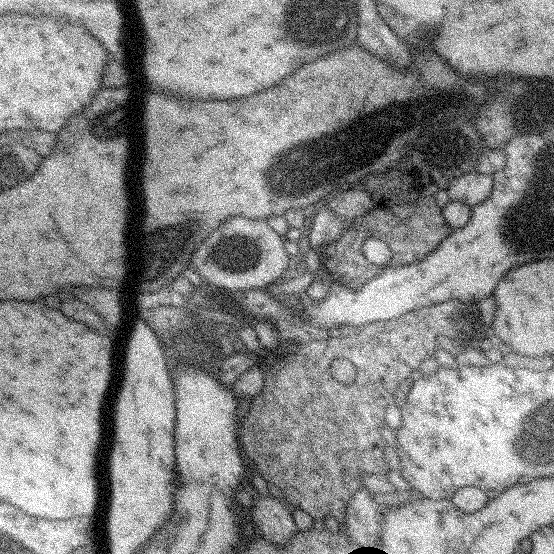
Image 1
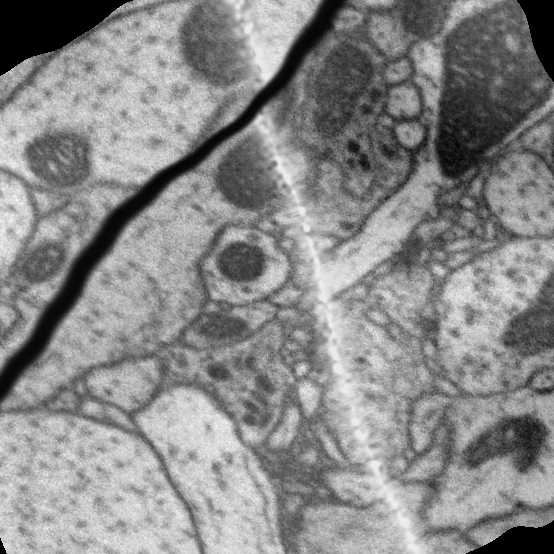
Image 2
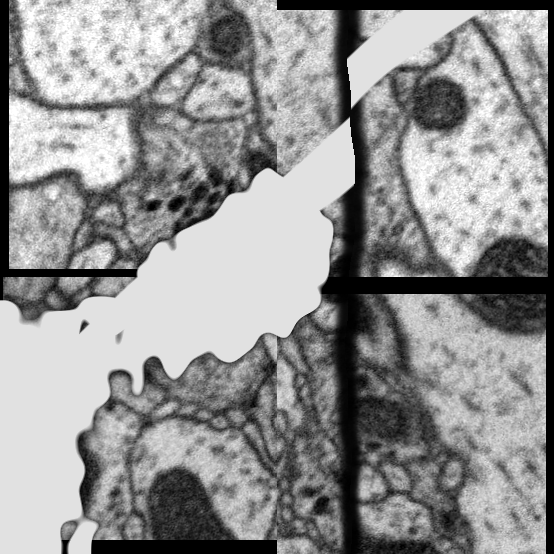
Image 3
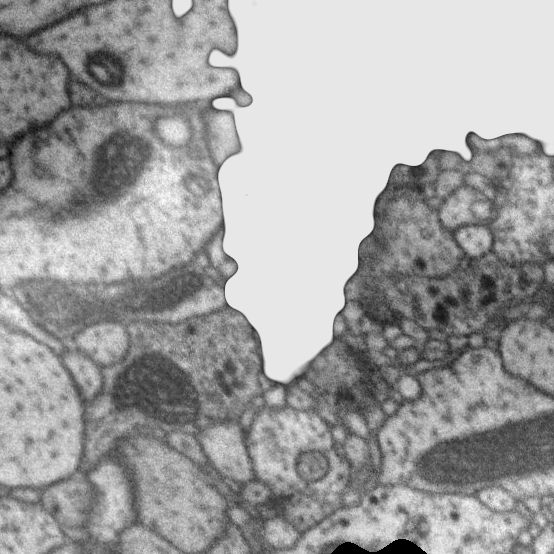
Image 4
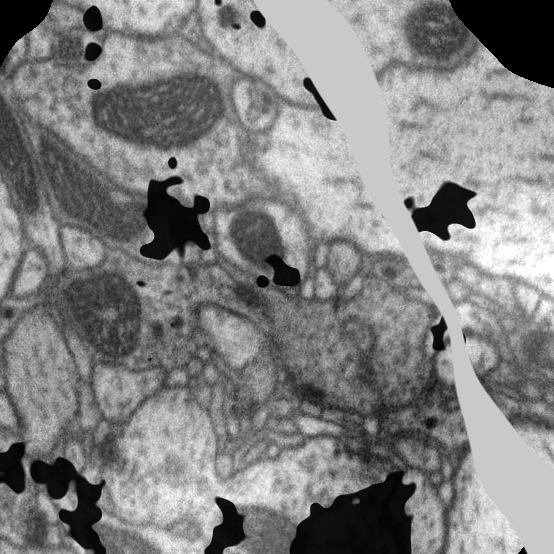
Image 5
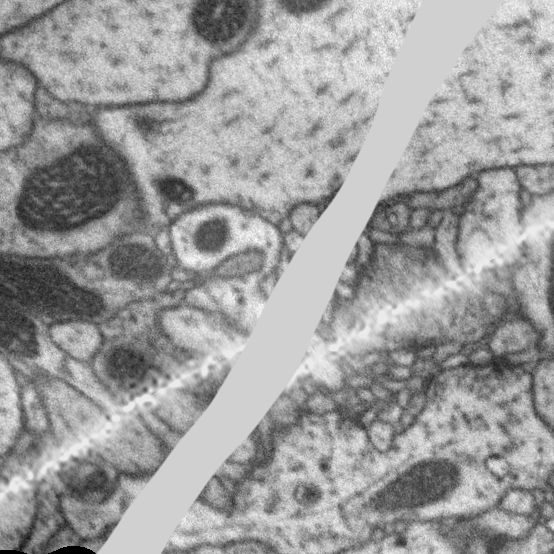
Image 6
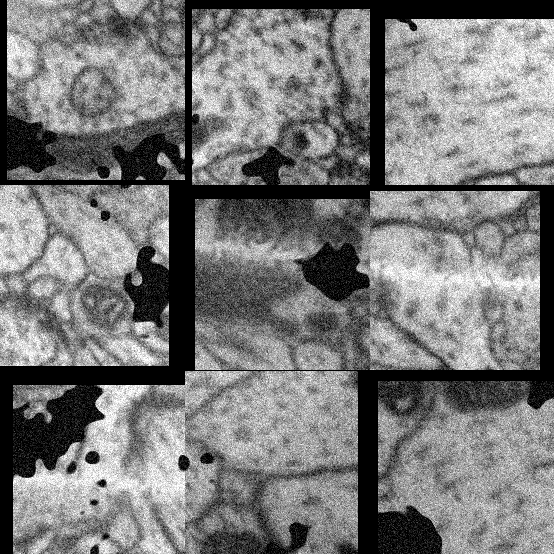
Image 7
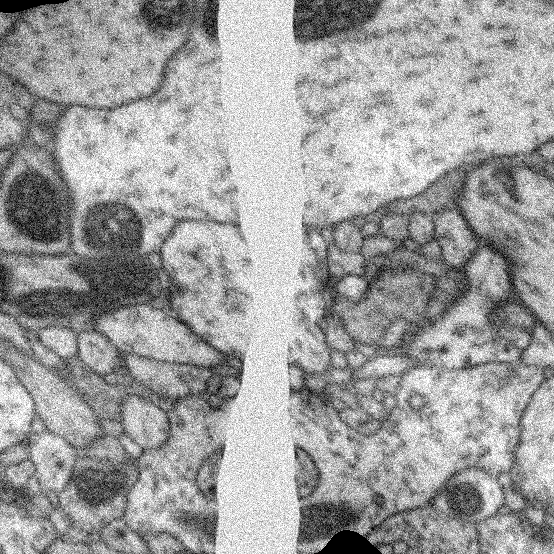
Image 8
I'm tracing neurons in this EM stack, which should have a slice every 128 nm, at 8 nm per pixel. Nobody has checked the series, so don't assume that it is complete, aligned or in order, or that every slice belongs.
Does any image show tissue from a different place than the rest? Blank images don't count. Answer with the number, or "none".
none

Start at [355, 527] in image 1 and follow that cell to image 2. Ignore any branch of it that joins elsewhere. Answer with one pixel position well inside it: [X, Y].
[424, 468]

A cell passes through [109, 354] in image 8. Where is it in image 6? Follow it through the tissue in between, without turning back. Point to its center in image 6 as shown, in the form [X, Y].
[83, 339]

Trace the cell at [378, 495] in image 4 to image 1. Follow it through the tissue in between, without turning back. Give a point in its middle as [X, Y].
[429, 549]

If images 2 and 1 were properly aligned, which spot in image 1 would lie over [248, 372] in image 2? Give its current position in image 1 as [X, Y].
[192, 349]

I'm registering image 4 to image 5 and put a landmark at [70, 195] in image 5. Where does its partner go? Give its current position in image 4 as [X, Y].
[68, 309]

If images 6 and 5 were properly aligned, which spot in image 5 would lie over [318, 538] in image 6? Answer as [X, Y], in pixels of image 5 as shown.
[121, 509]

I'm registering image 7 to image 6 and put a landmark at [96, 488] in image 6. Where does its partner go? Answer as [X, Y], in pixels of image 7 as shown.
[104, 322]

